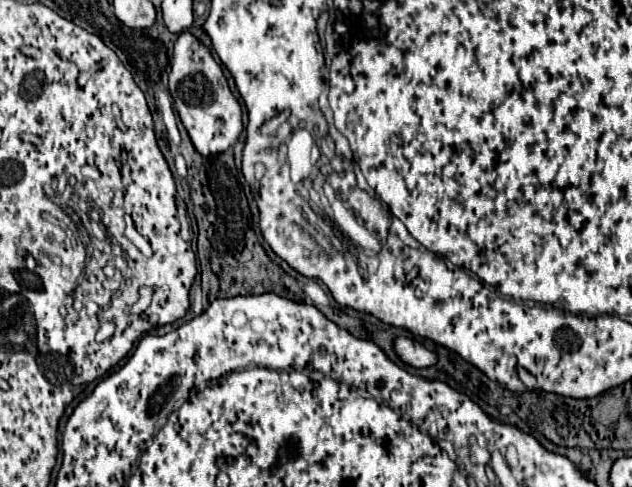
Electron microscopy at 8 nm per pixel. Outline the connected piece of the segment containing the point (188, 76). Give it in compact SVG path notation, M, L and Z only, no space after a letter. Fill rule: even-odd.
M188 31L180 33L174 55L172 55L172 71L170 71L170 95L174 101L174 109L182 119L196 151L204 157L218 155L230 149L240 133L242 133L242 109L238 99L230 93L228 81L222 73L222 67L214 61L212 53Z

